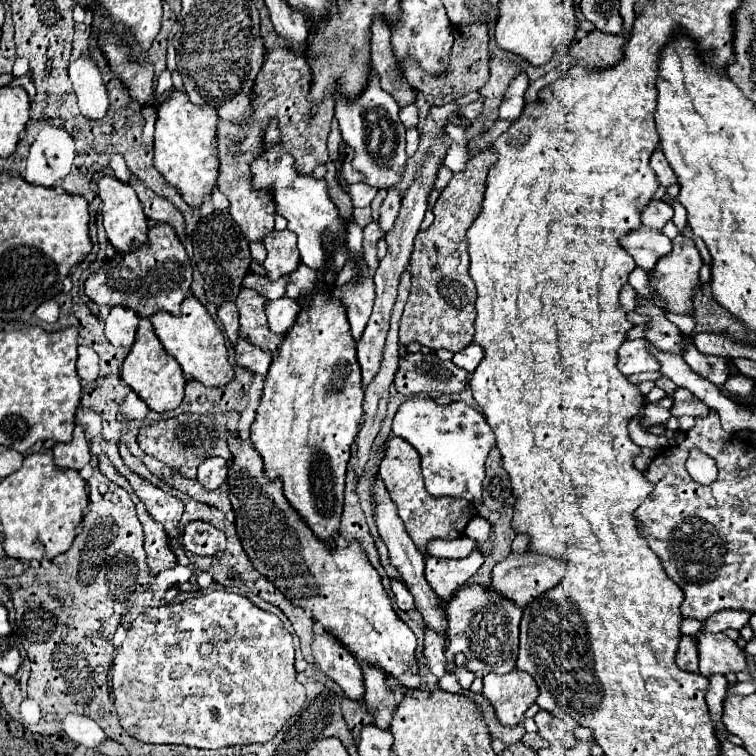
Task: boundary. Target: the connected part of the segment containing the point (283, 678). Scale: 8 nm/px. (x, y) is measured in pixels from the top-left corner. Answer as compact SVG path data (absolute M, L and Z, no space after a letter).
M209 592L197 598L191 598L181 604L165 604L159 608L145 608L137 620L129 626L125 642L113 654L113 668L111 668L111 682L113 682L113 696L115 696L115 710L123 730L141 740L151 744L185 744L193 748L225 748L233 744L265 744L275 738L275 734L283 728L283 724L301 710L305 702L305 686L297 682L297 672L293 668L295 654L293 654L293 638L285 630L283 622L261 608L257 608L249 598L231 592Z

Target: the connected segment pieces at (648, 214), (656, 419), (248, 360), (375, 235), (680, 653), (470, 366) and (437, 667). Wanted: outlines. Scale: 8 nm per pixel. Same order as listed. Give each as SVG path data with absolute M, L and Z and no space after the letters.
M651 200L641 212L641 220L649 228L661 230L673 218L673 208L663 200Z
M665 396L665 398L661 398L659 402L649 402L649 404L645 406L641 424L643 424L645 428L649 428L649 426L653 426L653 424L665 424L665 422L671 418L671 406L673 406L673 398L671 398L671 396Z
M239 340L235 346L235 362L253 374L265 376L271 366L271 356L269 352L261 352L261 348L253 348L247 340Z
M371 222L363 228L363 256L365 256L365 262L369 266L369 274L373 274L377 270L377 254L375 254L375 248L377 248L377 240L383 238L385 234L377 228L377 222Z
M681 636L679 650L677 650L677 666L681 670L697 672L699 666L699 642L695 636Z
M471 344L471 346L467 346L465 350L455 352L453 364L457 364L459 368L463 368L463 370L467 370L467 372L473 372L473 370L479 366L481 358L483 358L483 348L477 346L477 344Z
M425 626L425 650L423 656L427 658L429 670L441 678L447 672L447 658L445 658L445 636L441 636L437 630L431 630Z

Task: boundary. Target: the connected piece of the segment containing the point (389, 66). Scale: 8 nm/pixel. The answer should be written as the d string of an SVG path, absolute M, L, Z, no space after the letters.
M375 16L371 24L371 66L381 78L381 88L393 94L393 98L399 100L399 106L407 106L415 100L415 92L409 92L411 86L407 82L401 84L401 80L397 80L397 60L393 60L393 50L389 44L389 22L383 16Z

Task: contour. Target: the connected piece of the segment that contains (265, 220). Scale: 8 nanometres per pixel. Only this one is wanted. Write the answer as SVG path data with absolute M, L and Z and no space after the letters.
M275 48L265 52L265 62L255 78L251 90L251 116L243 122L227 122L219 118L217 124L217 150L219 150L219 178L217 188L229 200L229 212L239 224L247 240L263 240L267 232L273 230L275 204L273 194L267 190L255 190L251 184L251 164L265 152L265 130L271 118L279 120L281 146L295 158L293 168L297 174L307 176L327 162L327 134L333 120L333 98L325 96L321 104L313 104L307 96L311 90L313 72L301 52L291 52L285 48Z

